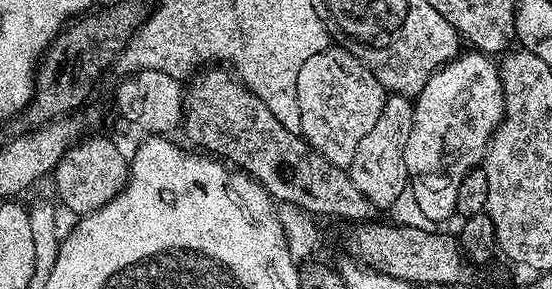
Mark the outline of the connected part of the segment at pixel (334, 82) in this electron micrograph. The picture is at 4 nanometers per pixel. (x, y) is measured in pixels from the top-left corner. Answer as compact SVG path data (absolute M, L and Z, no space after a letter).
M331 47L312 55L296 75L296 99L300 99L301 137L329 163L349 170L356 159L360 139L372 131L388 94L372 75L372 71L359 59L357 52L346 47Z

